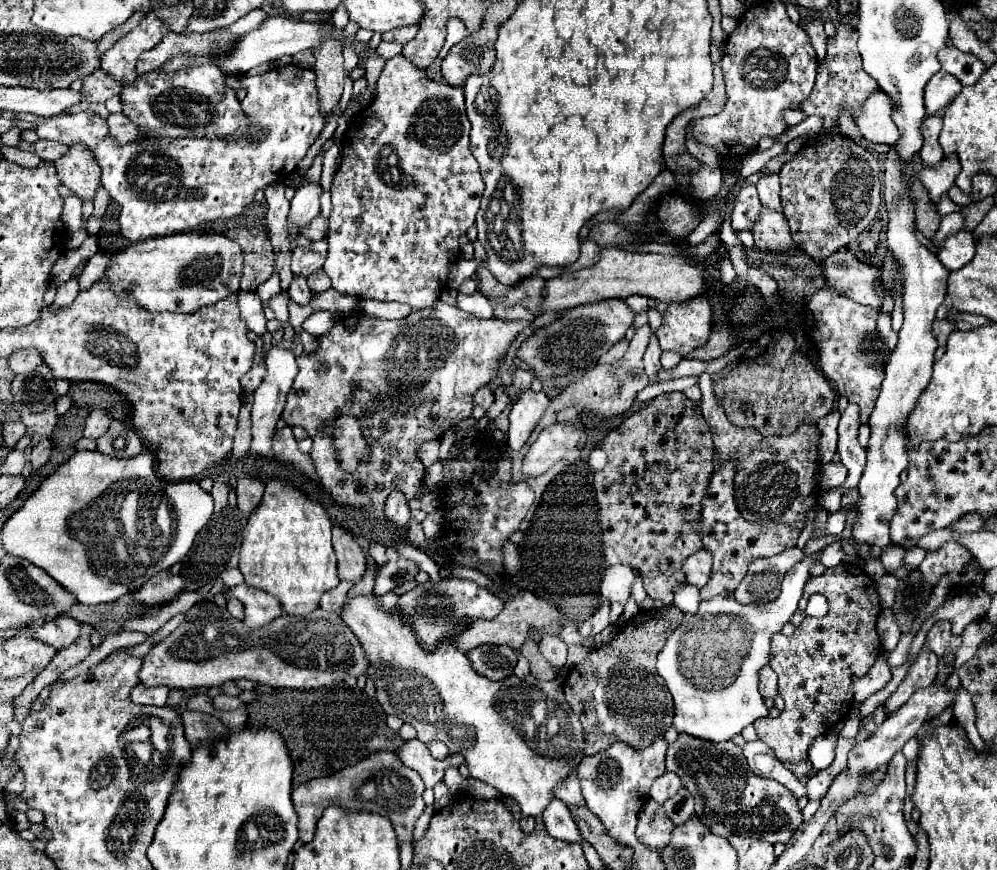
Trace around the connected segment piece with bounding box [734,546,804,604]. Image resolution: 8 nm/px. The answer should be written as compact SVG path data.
M788 548L778 556L754 560L748 568L748 574L734 592L734 598L740 604L768 604L774 602L780 594L780 584L786 572L802 558L800 548Z

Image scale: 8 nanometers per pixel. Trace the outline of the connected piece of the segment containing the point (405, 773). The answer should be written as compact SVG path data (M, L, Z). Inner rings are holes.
M394 752L372 754L364 760L360 760L360 764L348 766L332 776L316 778L316 780L310 780L308 784L300 784L292 792L294 808L300 818L300 824L298 824L300 840L310 842L314 838L316 822L320 820L324 808L332 806L332 804L340 806L344 810L362 810L362 812L374 812L374 814L386 816L392 820L400 842L412 840L412 828L424 812L422 792L424 792L424 782L420 780L420 774L410 768L404 768L404 764L394 756ZM394 766L396 766L396 770L394 770ZM370 780L372 780L372 800L366 800L366 798L362 800L362 796L360 796L362 784L368 784ZM378 798L380 798L380 808L378 808Z

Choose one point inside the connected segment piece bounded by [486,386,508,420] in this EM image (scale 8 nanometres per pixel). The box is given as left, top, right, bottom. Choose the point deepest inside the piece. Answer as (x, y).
(501, 400)

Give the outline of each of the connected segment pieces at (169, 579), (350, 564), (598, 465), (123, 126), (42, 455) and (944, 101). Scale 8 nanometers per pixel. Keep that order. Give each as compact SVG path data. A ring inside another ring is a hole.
M168 570L156 574L152 580L148 580L140 590L134 592L134 598L142 604L166 604L178 598L178 594L184 588L184 580L180 576L170 576Z
M342 526L332 528L332 544L338 558L338 576L340 580L358 582L366 570L366 556L362 546L356 542L354 534Z
M594 448L592 454L590 454L590 460L588 460L588 466L596 472L596 470L602 470L606 466L606 454L600 450L600 448Z
M110 114L108 116L108 132L118 144L128 144L136 140L136 126L124 114Z
M44 438L42 442L38 442L34 448L32 448L32 454L30 454L30 460L32 460L32 466L34 470L38 470L40 466L44 466L50 458L50 452L52 452L52 442L50 438Z
M938 70L924 88L924 106L928 114L936 114L944 106L948 106L960 92L962 84L948 72Z

